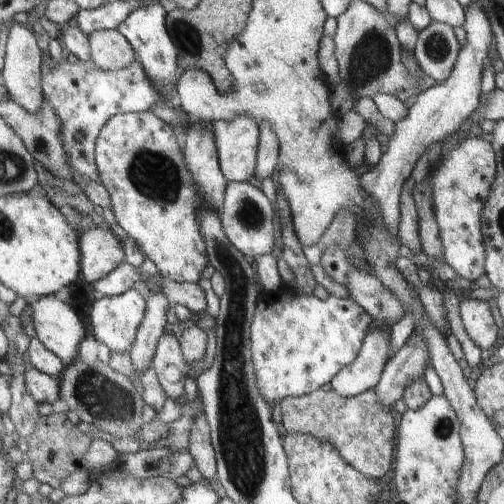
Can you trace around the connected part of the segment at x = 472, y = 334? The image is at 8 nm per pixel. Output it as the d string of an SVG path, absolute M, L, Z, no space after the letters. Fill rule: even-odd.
M462 299L459 313L468 336L478 348L488 350L496 344L499 327L494 323L487 301Z

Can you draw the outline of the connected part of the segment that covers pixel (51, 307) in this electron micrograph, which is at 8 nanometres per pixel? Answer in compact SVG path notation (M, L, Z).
M56 295L33 299L30 308L35 312L39 339L67 366L76 362L79 348L87 338L86 324L78 312Z

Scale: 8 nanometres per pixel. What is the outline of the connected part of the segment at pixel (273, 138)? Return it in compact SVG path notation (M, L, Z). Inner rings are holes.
M267 120L259 122L259 152L253 182L259 185L264 178L272 175L279 161L279 140L273 126Z

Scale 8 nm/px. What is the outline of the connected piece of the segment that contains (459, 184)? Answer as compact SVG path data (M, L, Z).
M480 136L468 137L442 158L440 166L428 176L443 258L458 276L471 282L485 274L481 212L496 176L496 165L492 145Z

